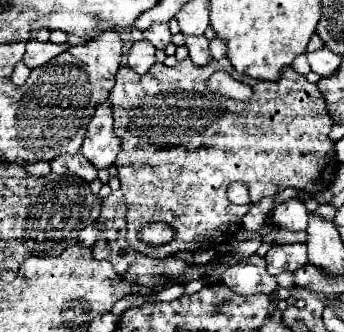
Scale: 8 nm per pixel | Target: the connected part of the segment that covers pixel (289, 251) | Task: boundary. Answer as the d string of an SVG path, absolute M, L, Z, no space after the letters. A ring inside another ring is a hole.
M282 244L282 246L272 246L266 254L266 266L272 276L278 276L284 270L296 272L308 262L306 246L304 244Z

